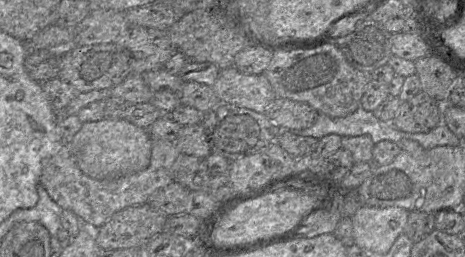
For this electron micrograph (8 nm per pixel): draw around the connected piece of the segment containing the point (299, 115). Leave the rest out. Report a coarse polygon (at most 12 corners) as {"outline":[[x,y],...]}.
{"outline":[[276,98],[265,113],[282,130],[311,127],[318,112]]}

